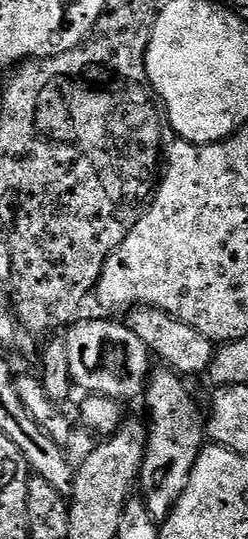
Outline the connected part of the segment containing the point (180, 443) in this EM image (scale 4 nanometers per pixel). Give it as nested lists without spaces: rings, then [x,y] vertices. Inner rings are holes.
[[[164,367],[153,372],[146,387],[148,397],[148,447],[144,450],[144,462],[140,468],[139,488],[144,488],[142,500],[150,515],[157,519],[168,518],[172,509],[182,499],[190,471],[206,444],[205,422],[200,421],[200,409],[187,389],[185,378]],[[152,420],[152,422],[150,421]]]

